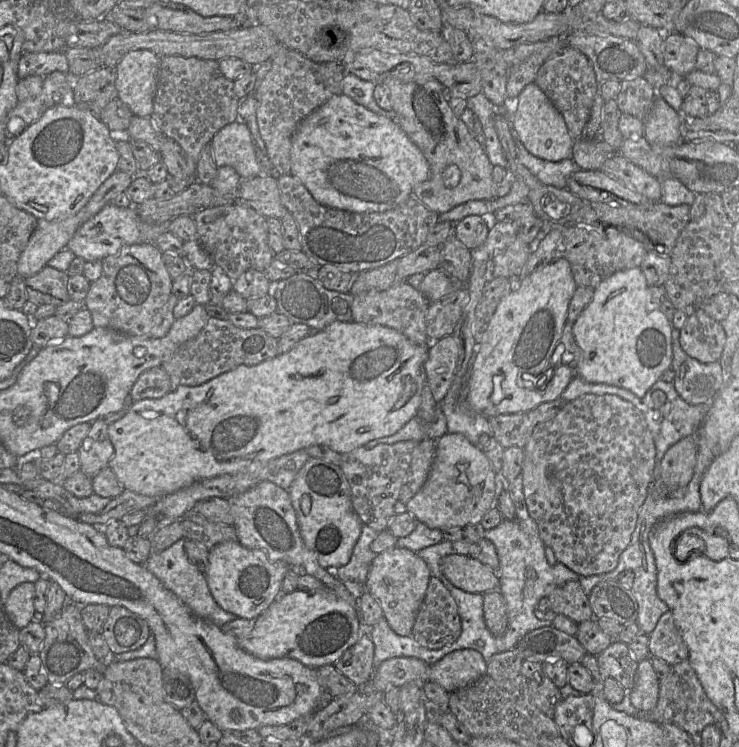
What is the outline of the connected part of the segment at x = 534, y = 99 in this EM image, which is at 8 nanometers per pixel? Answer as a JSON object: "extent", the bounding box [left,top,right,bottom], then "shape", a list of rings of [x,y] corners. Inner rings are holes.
{"extent":[512,82,575,162],"shape":[[[532,82],[524,87],[514,101],[512,127],[527,151],[538,158],[553,162],[571,158],[575,140],[570,136],[563,116],[544,92]]]}

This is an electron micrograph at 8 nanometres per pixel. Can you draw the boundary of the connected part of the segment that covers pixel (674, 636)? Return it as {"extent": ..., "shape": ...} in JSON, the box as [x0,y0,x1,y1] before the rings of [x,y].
{"extent":[649,611,688,665],"shape":[[[671,611],[663,614],[649,635],[649,654],[675,665],[688,659],[688,648],[679,632]]]}

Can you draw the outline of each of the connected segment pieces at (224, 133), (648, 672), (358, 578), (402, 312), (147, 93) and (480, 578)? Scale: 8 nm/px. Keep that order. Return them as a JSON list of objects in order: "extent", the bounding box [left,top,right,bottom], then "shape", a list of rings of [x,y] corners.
[{"extent":[211,121,262,180],"shape":[[[235,121],[220,129],[212,138],[211,148],[218,168],[231,166],[242,180],[262,174],[253,137],[244,122]]]},{"extent":[629,659,660,713],"shape":[[[650,659],[638,663],[635,684],[629,691],[632,705],[641,713],[651,713],[658,702],[660,682]]]},{"extent":[336,524,378,584],"shape":[[[366,524],[362,526],[361,534],[354,546],[349,562],[336,569],[336,576],[341,581],[355,581],[364,584],[370,565],[376,556],[370,545],[378,533]]]},{"extent":[351,282,431,346],"shape":[[[406,282],[399,283],[385,291],[371,290],[353,296],[351,304],[352,321],[366,325],[382,325],[397,330],[417,345],[429,346],[426,335],[426,314],[431,302],[417,289]]]},{"extent":[115,50,160,118],"shape":[[[149,50],[128,52],[115,66],[118,99],[141,118],[150,117],[160,57]]]},{"extent":[441,553,500,593],"shape":[[[452,553],[441,560],[441,569],[449,581],[470,593],[500,591],[498,573],[470,555]]]}]

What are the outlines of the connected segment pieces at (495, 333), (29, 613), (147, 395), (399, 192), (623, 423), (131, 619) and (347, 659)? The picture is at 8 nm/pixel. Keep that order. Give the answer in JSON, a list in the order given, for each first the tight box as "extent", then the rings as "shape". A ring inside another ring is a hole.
[{"extent":[467,258,577,418],"shape":[[[565,258],[552,261],[518,281],[511,279],[511,292],[503,297],[493,314],[473,363],[471,377],[467,385],[467,405],[477,414],[491,418],[503,414],[523,413],[535,409],[542,403],[561,398],[575,376],[575,370],[567,365],[550,364],[551,356],[560,342],[570,301],[577,289],[570,263]],[[545,371],[551,372],[550,379],[543,389],[535,387],[538,377]]]},{"extent":[2,582,35,629],"shape":[[[25,582],[16,586],[3,603],[2,609],[9,621],[18,629],[26,627],[32,620],[34,609],[35,585]]]},{"extent":[130,366,170,402],"shape":[[[158,366],[144,371],[137,378],[130,391],[130,399],[133,402],[159,399],[170,391],[170,377],[161,366]]]},{"extent":[291,95,430,213],"shape":[[[335,95],[306,116],[296,127],[291,139],[291,175],[298,178],[314,200],[321,205],[355,213],[385,212],[391,210],[413,196],[413,188],[429,178],[430,168],[421,150],[409,139],[399,125],[393,120],[375,114],[354,102],[346,95]]]},{"extent":[523,394,656,577],"shape":[[[585,394],[574,401],[566,403],[553,418],[538,424],[524,447],[523,490],[528,512],[538,526],[540,537],[545,546],[553,549],[558,562],[564,564],[580,577],[604,574],[614,570],[618,565],[620,555],[631,541],[636,528],[639,510],[649,493],[649,484],[653,479],[655,465],[656,448],[643,413],[632,403],[617,395]]]},{"extent":[100,606,150,655],"shape":[[[112,606],[100,634],[111,654],[117,655],[141,647],[150,632],[148,624],[140,616],[123,607]]]},{"extent":[333,632,376,685],"shape":[[[363,632],[357,642],[349,647],[333,665],[355,685],[361,685],[372,679],[376,670],[373,658],[374,643],[367,632]]]}]

